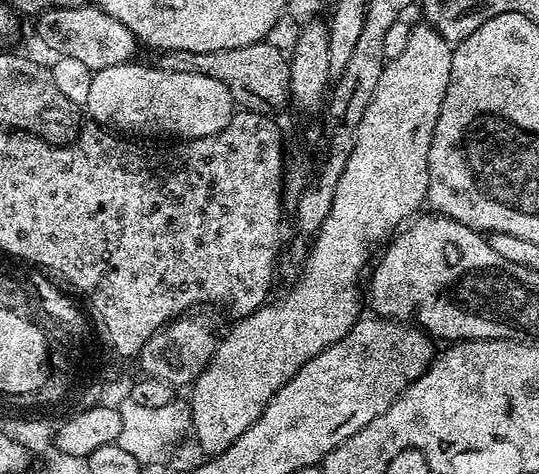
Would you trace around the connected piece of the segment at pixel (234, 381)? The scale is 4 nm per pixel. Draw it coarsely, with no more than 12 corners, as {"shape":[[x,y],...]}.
{"shape":[[453,47],[386,62],[297,284],[191,384],[212,457],[362,318],[374,252],[426,206]]}

